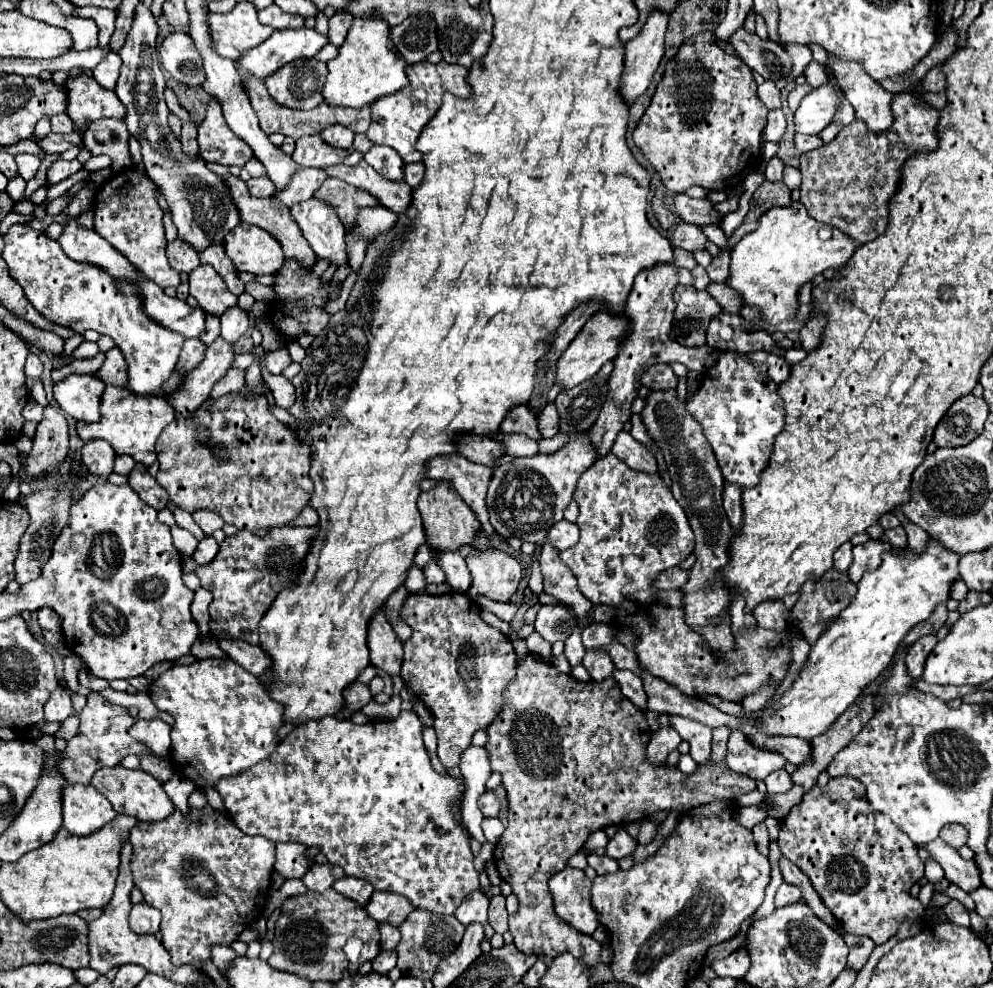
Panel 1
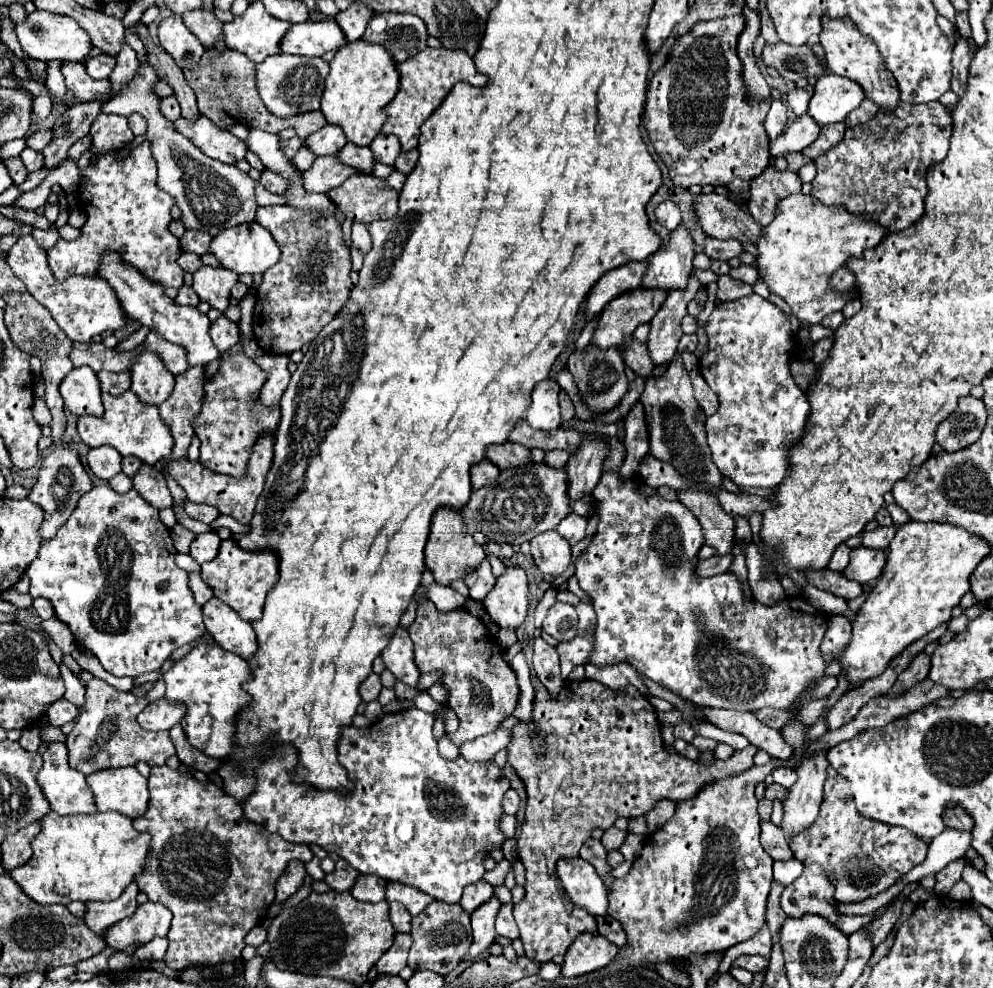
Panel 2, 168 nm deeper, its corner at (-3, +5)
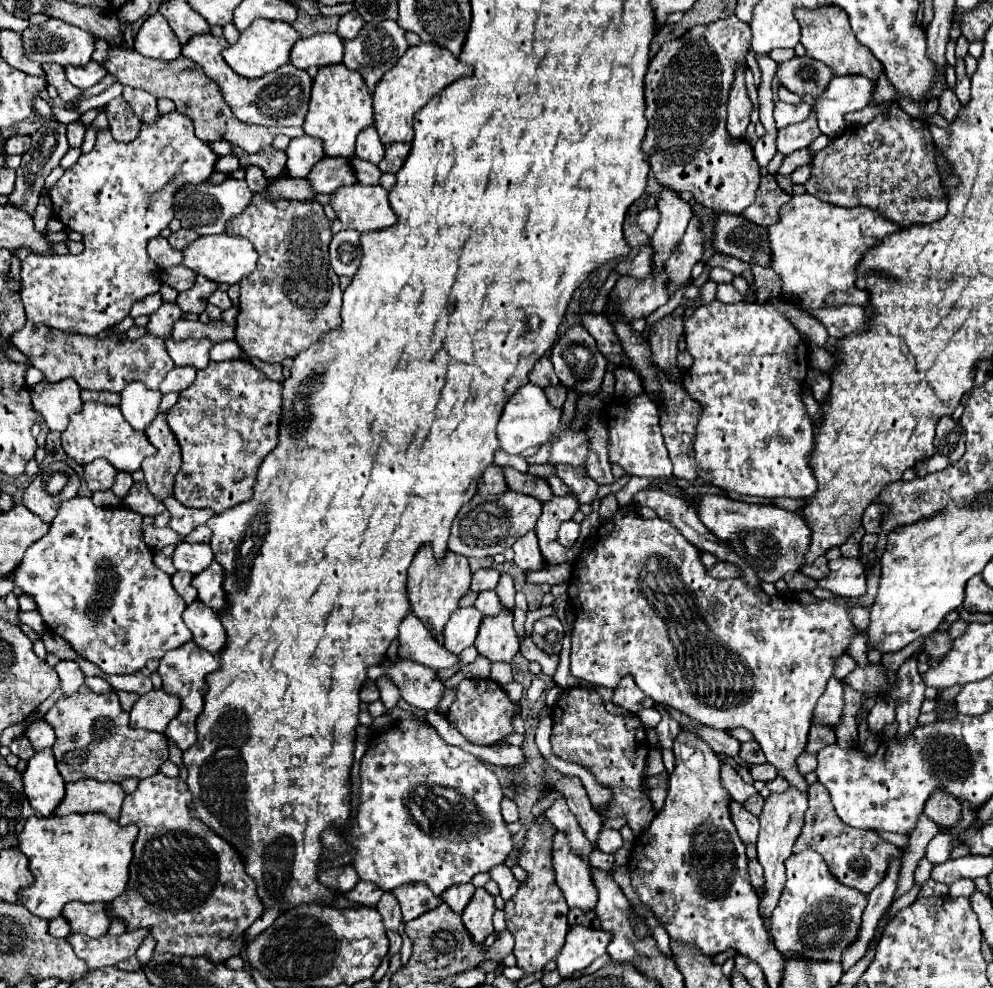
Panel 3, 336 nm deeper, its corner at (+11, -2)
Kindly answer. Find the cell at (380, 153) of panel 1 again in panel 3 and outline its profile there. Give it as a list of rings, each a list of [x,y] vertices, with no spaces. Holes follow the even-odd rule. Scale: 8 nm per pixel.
[[[374,126],[362,130],[358,134],[358,140],[356,140],[356,156],[366,160],[366,162],[372,162],[372,164],[380,164],[382,158],[384,158],[384,144],[380,142],[378,138],[378,132]]]

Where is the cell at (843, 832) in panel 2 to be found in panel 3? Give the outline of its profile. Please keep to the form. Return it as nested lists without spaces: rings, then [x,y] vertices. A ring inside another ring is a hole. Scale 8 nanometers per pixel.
[[[816,782],[808,788],[808,800],[810,800],[810,808],[806,810],[804,828],[792,848],[792,854],[804,852],[806,848],[818,852],[826,862],[826,866],[830,868],[832,876],[840,884],[846,884],[848,888],[854,888],[862,894],[868,894],[872,888],[876,888],[882,882],[890,866],[890,860],[898,858],[900,848],[886,842],[878,832],[862,832],[858,828],[850,828],[842,824],[842,820],[838,820],[838,814],[834,812],[834,806],[830,804],[830,794],[826,792],[826,788],[822,788],[822,784]]]

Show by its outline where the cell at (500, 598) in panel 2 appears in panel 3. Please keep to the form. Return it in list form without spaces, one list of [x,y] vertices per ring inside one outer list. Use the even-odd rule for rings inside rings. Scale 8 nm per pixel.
[[[502,610],[496,616],[484,616],[476,636],[476,648],[490,662],[510,662],[520,648],[520,640],[512,628],[512,610]]]

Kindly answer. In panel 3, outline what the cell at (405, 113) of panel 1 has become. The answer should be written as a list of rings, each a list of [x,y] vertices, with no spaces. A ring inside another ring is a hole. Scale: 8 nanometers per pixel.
[[[420,42],[418,46],[410,46],[406,54],[394,64],[394,68],[382,76],[382,80],[376,84],[374,90],[374,112],[376,112],[374,126],[380,134],[382,144],[412,142],[414,114],[422,110],[422,106],[426,106],[428,100],[436,96],[442,88],[446,88],[456,80],[468,78],[470,74],[472,68],[462,64],[446,48],[440,48],[436,44],[426,44],[426,42]]]

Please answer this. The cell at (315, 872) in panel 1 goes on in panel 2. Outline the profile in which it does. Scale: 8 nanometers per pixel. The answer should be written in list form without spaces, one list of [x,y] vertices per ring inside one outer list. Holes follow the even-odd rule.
[[[340,859],[340,861],[336,861],[334,873],[326,875],[324,881],[326,881],[334,891],[350,891],[350,889],[354,887],[358,875],[360,875],[360,873],[358,873],[356,869],[352,869],[344,859]]]

